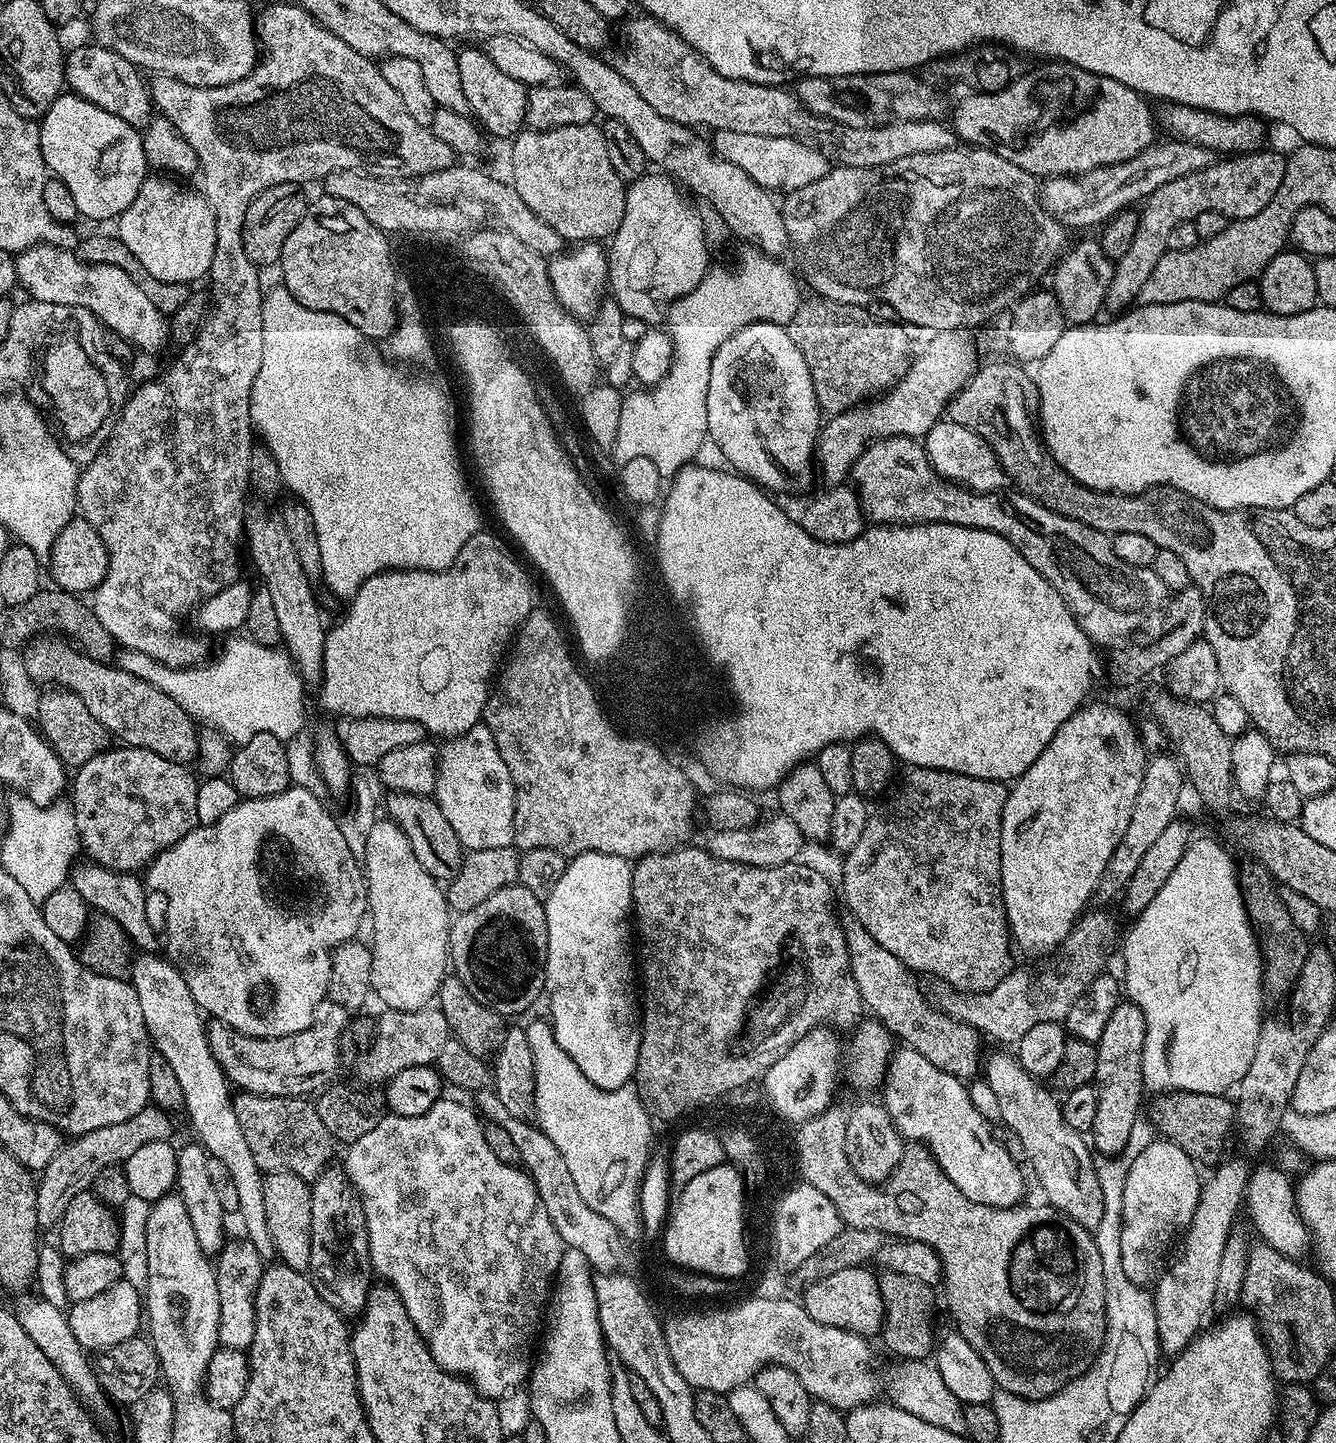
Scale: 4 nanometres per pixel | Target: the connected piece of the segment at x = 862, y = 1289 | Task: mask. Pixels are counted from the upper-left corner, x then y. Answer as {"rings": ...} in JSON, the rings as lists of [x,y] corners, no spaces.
{"rings":[[[861,1266],[835,1271],[834,1274],[818,1278],[813,1284],[807,1285],[802,1297],[806,1314],[810,1314],[814,1322],[838,1326],[838,1330],[850,1330],[860,1336],[875,1337],[875,1332],[877,1335],[884,1327],[884,1303],[877,1273],[867,1270],[867,1267]]]}

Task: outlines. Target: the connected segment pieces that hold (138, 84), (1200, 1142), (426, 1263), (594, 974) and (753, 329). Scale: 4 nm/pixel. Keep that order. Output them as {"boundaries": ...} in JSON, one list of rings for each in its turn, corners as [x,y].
{"boundaries":[[[[87,42],[69,51],[64,58],[64,83],[75,95],[86,98],[86,102],[94,102],[106,114],[114,114],[114,118],[122,118],[132,128],[143,130],[154,118],[154,105],[149,85],[144,84],[141,69],[135,64],[126,62],[122,54],[114,54],[114,50],[103,48],[101,44]]],[[[1165,1092],[1153,1100],[1156,1101],[1152,1104],[1152,1124],[1163,1139],[1186,1150],[1186,1154],[1197,1165],[1215,1166],[1220,1163],[1225,1155],[1224,1147],[1228,1139],[1234,1136],[1236,1128],[1236,1105],[1227,1095]]],[[[441,1098],[438,1102],[434,1102],[434,1106],[430,1106],[430,1110],[426,1110],[426,1114],[418,1114],[417,1116],[394,1116],[391,1114],[386,1114],[382,1118],[382,1122],[378,1122],[378,1126],[374,1126],[374,1130],[369,1130],[368,1133],[362,1134],[362,1138],[351,1141],[347,1145],[346,1154],[354,1154],[354,1162],[349,1156],[345,1155],[342,1160],[342,1167],[348,1174],[349,1180],[352,1181],[352,1185],[356,1187],[357,1194],[360,1195],[360,1201],[364,1207],[364,1213],[366,1214],[366,1230],[368,1231],[368,1241],[370,1242],[370,1252],[374,1252],[374,1257],[376,1254],[384,1256],[384,1260],[372,1260],[372,1266],[378,1266],[378,1270],[375,1273],[381,1281],[387,1282],[391,1288],[402,1298],[402,1302],[406,1306],[406,1310],[410,1314],[410,1318],[414,1322],[418,1331],[420,1331],[420,1336],[428,1344],[428,1349],[430,1354],[438,1362],[440,1366],[447,1370],[447,1372],[454,1372],[458,1376],[464,1377],[465,1380],[470,1380],[473,1386],[482,1395],[487,1396],[488,1399],[499,1401],[501,1396],[506,1396],[510,1392],[517,1391],[527,1381],[531,1371],[532,1365],[534,1363],[534,1351],[532,1352],[532,1343],[537,1343],[538,1332],[536,1336],[536,1327],[541,1327],[542,1317],[546,1312],[546,1305],[550,1299],[550,1289],[554,1284],[554,1277],[558,1266],[562,1262],[562,1254],[566,1247],[564,1240],[558,1234],[558,1230],[554,1230],[554,1222],[550,1222],[550,1214],[546,1214],[546,1206],[540,1201],[540,1195],[538,1190],[534,1186],[532,1177],[528,1175],[527,1172],[521,1170],[519,1167],[502,1162],[493,1152],[490,1151],[490,1146],[486,1146],[486,1138],[484,1137],[484,1124],[482,1120],[479,1120],[470,1109],[464,1104],[459,1104],[456,1100],[448,1100],[449,1098]]],[[[587,852],[573,856],[562,878],[558,878],[558,886],[544,900],[548,927],[544,986],[552,1033],[558,1046],[574,1058],[588,1081],[607,1092],[625,1087],[635,1077],[640,1049],[642,1012],[638,1007],[638,968],[634,963],[634,932],[630,927],[632,870],[629,861],[614,854]]],[[[759,320],[753,324],[742,326],[734,334],[730,334],[730,338],[726,338],[726,342],[722,342],[722,346],[718,346],[710,366],[710,386],[706,390],[706,422],[708,423],[708,436],[711,443],[713,440],[717,450],[733,464],[729,465],[739,475],[747,476],[753,484],[760,485],[761,488],[772,494],[777,494],[776,492],[804,492],[811,486],[812,472],[814,476],[816,439],[819,438],[822,427],[822,413],[820,403],[816,401],[814,394],[814,382],[810,378],[810,366],[806,366],[806,358],[802,358],[802,350],[798,350],[798,346],[794,346],[785,325]]]]}

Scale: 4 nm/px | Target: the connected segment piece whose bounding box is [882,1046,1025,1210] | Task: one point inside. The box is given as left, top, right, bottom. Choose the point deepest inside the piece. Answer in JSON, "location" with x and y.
{"location":[929,1107]}

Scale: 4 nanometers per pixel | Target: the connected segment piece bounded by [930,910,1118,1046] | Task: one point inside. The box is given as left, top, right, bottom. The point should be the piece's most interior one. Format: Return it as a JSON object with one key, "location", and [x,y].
{"location":[1006,1012]}

